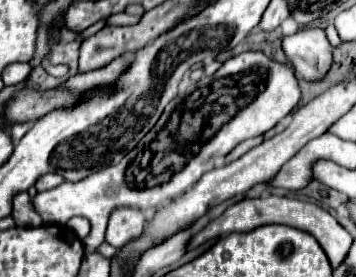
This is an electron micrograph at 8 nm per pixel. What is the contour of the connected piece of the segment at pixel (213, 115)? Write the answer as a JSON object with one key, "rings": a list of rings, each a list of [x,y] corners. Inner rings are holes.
{"rings":[[[248,51],[240,53],[228,61],[210,77],[202,77],[198,83],[190,83],[190,87],[180,93],[162,113],[156,127],[128,153],[118,165],[106,167],[98,173],[88,175],[82,181],[64,181],[56,189],[38,193],[32,203],[44,223],[58,223],[66,225],[72,217],[86,217],[92,225],[90,235],[84,239],[83,246],[86,253],[97,251],[98,245],[104,242],[106,223],[114,209],[118,207],[134,207],[144,213],[160,207],[162,203],[168,203],[170,199],[182,195],[188,187],[192,187],[206,171],[216,167],[218,157],[226,157],[234,147],[246,139],[258,137],[272,129],[282,117],[286,117],[294,105],[300,101],[300,87],[290,67],[280,65],[272,59],[268,59],[260,51]]]}

